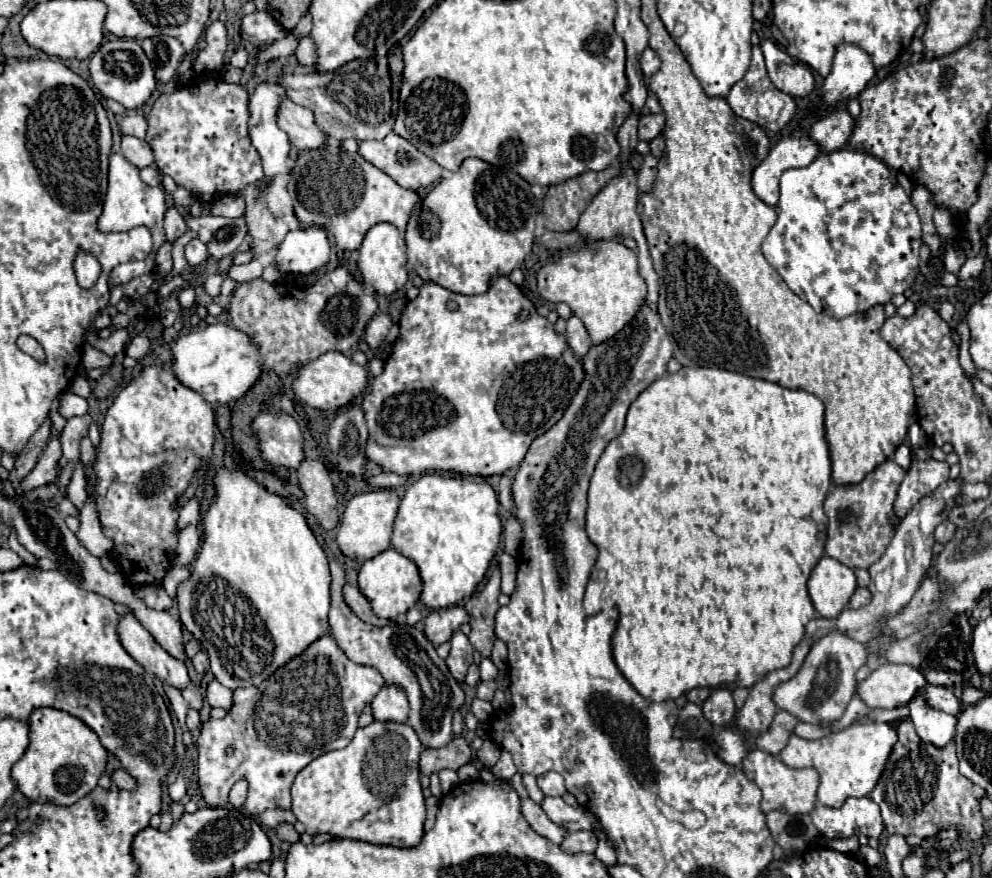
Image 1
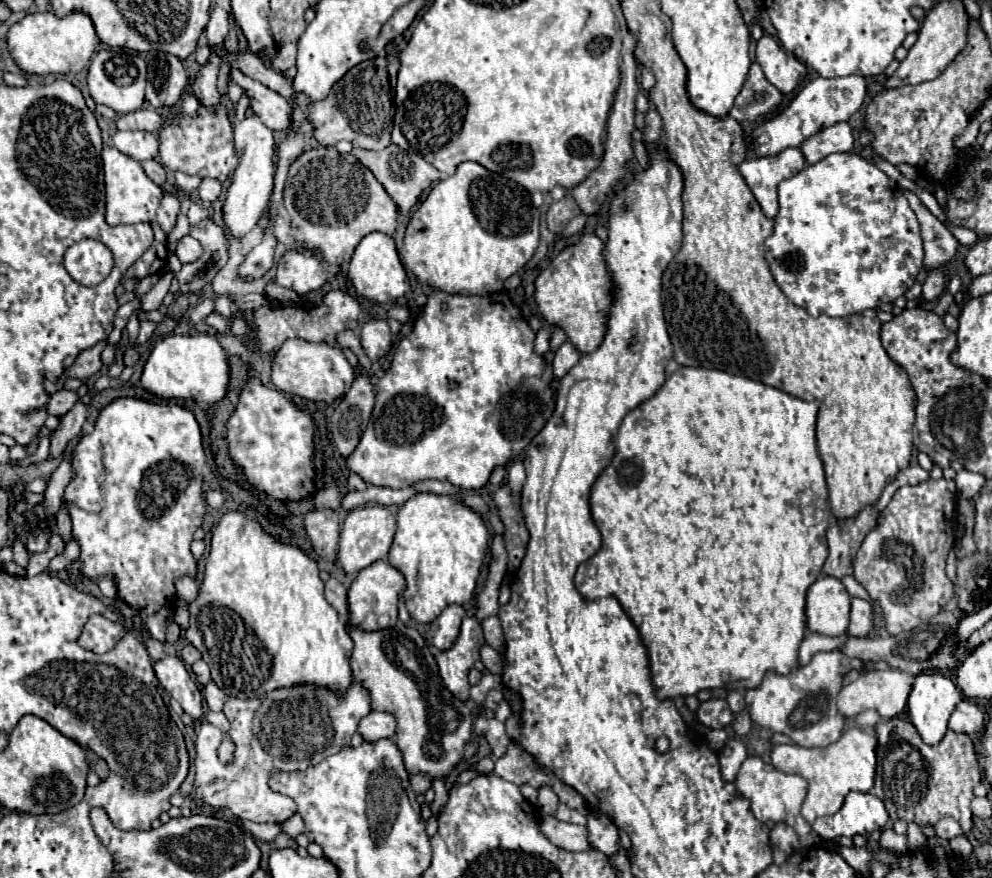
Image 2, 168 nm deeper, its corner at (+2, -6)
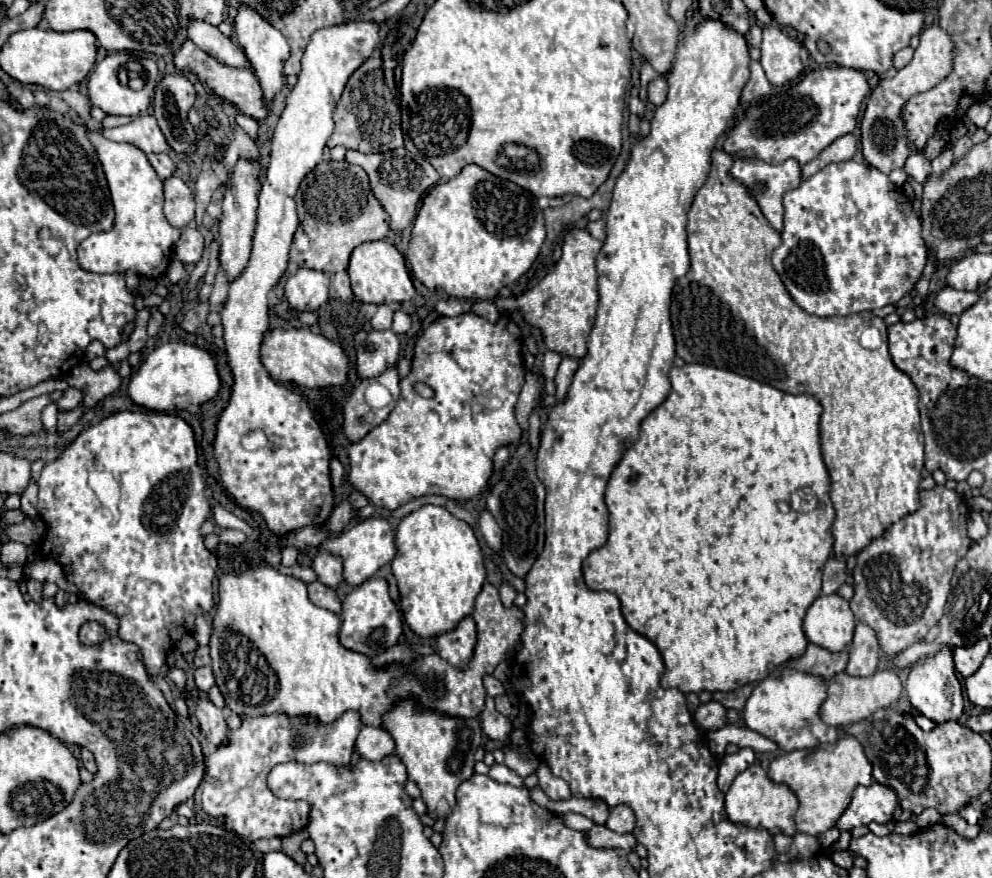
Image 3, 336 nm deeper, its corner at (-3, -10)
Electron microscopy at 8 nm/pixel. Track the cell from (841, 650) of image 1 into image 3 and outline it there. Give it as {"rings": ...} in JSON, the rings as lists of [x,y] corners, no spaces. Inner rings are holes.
{"rings":[[[783,668],[781,672],[771,674],[755,686],[743,710],[743,722],[749,730],[773,740],[783,752],[835,742],[839,738],[839,730],[835,726],[825,724],[819,716],[819,706],[827,698],[825,684],[827,682],[821,676],[811,676],[791,668]]]}

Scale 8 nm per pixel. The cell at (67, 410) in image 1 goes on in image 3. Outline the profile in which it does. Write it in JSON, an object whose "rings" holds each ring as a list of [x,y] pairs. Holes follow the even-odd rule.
{"rings":[[[67,388],[63,392],[63,396],[57,400],[57,408],[61,408],[61,410],[73,410],[81,402],[81,398],[83,398],[83,394],[77,388]]]}

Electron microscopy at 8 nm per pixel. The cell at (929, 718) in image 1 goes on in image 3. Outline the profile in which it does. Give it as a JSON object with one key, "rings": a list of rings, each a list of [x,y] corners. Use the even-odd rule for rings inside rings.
{"rings":[[[941,644],[937,652],[919,658],[909,666],[907,682],[905,682],[907,696],[923,716],[933,720],[935,724],[947,722],[947,720],[959,720],[963,714],[963,694],[961,694],[961,684],[955,674],[953,666],[953,650],[947,644]]]}

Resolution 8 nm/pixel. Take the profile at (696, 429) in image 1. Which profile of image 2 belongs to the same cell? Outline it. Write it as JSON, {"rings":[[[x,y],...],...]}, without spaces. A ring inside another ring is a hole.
{"rings":[[[684,366],[676,370],[652,398],[626,414],[614,442],[616,454],[600,472],[590,492],[590,512],[602,534],[602,548],[586,564],[578,566],[574,584],[588,600],[614,596],[622,604],[648,650],[650,676],[658,700],[692,696],[700,690],[722,686],[756,688],[766,672],[790,674],[798,666],[798,646],[806,634],[806,590],[820,576],[822,564],[828,556],[826,530],[830,524],[830,508],[824,464],[816,448],[818,408],[820,402],[816,400],[806,402],[750,378],[734,376],[722,370]],[[590,566],[594,570],[588,574]]]}

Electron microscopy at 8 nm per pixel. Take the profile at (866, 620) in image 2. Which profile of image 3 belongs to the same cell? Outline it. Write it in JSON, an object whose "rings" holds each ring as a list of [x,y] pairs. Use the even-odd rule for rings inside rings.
{"rings":[[[855,626],[855,636],[849,646],[849,662],[845,672],[851,676],[871,676],[877,670],[879,662],[879,644],[875,632],[865,626]]]}

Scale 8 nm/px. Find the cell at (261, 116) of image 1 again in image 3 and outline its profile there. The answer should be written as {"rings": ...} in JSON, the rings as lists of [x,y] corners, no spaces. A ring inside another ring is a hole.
{"rings":[[[239,160],[233,178],[227,186],[225,198],[223,198],[223,220],[219,222],[219,262],[225,270],[227,282],[231,284],[239,274],[243,274],[249,254],[251,254],[251,240],[255,234],[255,214],[257,214],[257,194],[261,190],[259,182],[259,162],[257,160]]]}

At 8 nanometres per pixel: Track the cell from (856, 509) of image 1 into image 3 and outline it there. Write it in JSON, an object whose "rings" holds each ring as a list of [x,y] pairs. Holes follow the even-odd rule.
{"rings":[[[833,556],[827,560],[825,568],[823,568],[823,594],[835,594],[839,590],[841,584],[847,582],[847,574],[845,574],[845,564],[835,560]]]}

